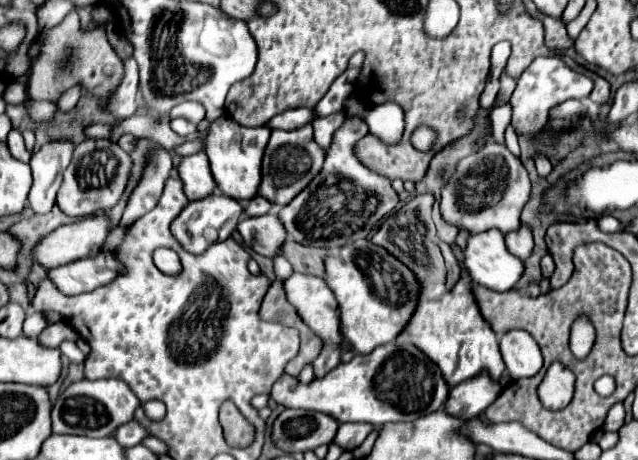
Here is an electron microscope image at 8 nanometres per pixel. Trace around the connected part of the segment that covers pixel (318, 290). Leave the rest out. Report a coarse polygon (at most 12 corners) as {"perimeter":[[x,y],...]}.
{"perimeter":[[291,274],[289,302],[321,338],[315,376],[341,364],[337,300],[323,278]]}

